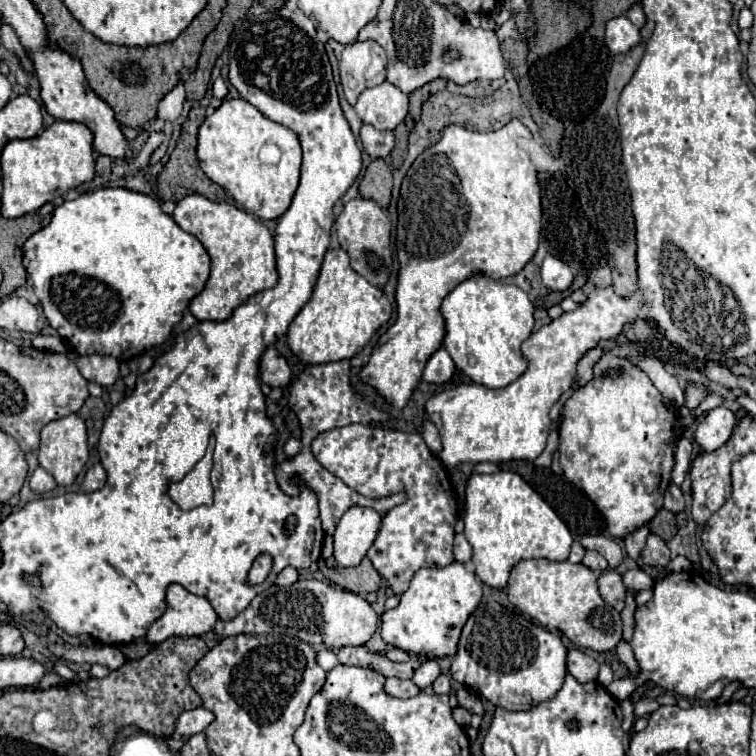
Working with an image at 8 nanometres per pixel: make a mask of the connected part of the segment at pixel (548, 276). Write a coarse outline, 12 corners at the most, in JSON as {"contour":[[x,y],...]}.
{"contour":[[547,256],[541,266],[543,286],[563,292],[573,272],[559,258]]}

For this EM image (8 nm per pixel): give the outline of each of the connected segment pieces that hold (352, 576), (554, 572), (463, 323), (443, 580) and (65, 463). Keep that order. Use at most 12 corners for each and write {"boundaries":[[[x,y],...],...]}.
{"boundaries":[[[369,558],[355,568],[329,568],[321,574],[343,590],[365,596],[377,592],[381,576]],[[523,560],[509,600],[577,648],[613,650],[621,616],[585,564]],[[473,276],[441,304],[443,346],[491,390],[525,372],[535,308]],[[461,562],[421,568],[385,642],[427,658],[457,652],[483,582]],[[77,414],[41,430],[39,466],[71,486],[89,458]]]}

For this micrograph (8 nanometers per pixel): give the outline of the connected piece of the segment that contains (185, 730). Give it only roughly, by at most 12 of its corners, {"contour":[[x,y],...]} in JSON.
{"contour":[[205,708],[187,710],[177,720],[179,736],[207,730],[213,712]]}

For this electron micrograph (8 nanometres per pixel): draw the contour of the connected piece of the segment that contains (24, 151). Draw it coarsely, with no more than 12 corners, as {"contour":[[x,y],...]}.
{"contour":[[57,120],[1,154],[1,214],[93,180],[93,132]]}

